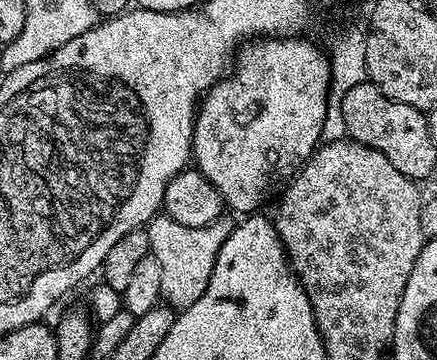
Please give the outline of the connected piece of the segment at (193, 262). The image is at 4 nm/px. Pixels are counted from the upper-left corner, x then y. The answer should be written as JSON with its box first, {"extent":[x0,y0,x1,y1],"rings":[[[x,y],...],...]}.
{"extent":[149,213,234,309],"rings":[[[164,213],[149,220],[149,249],[155,261],[159,261],[163,280],[161,297],[168,306],[184,309],[195,305],[195,301],[203,297],[211,281],[211,269],[215,269],[215,257],[219,257],[219,249],[223,249],[223,241],[227,241],[234,226],[234,220],[231,221],[228,217],[211,221],[211,225],[203,225],[199,229],[187,229],[187,225],[171,221]]]}

